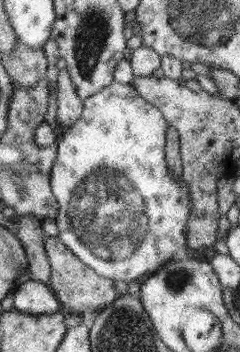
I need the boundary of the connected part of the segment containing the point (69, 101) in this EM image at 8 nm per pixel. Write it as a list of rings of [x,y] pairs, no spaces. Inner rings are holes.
[[[61,69],[57,78],[57,122],[66,127],[74,125],[83,114],[82,98],[76,93],[67,69]]]

